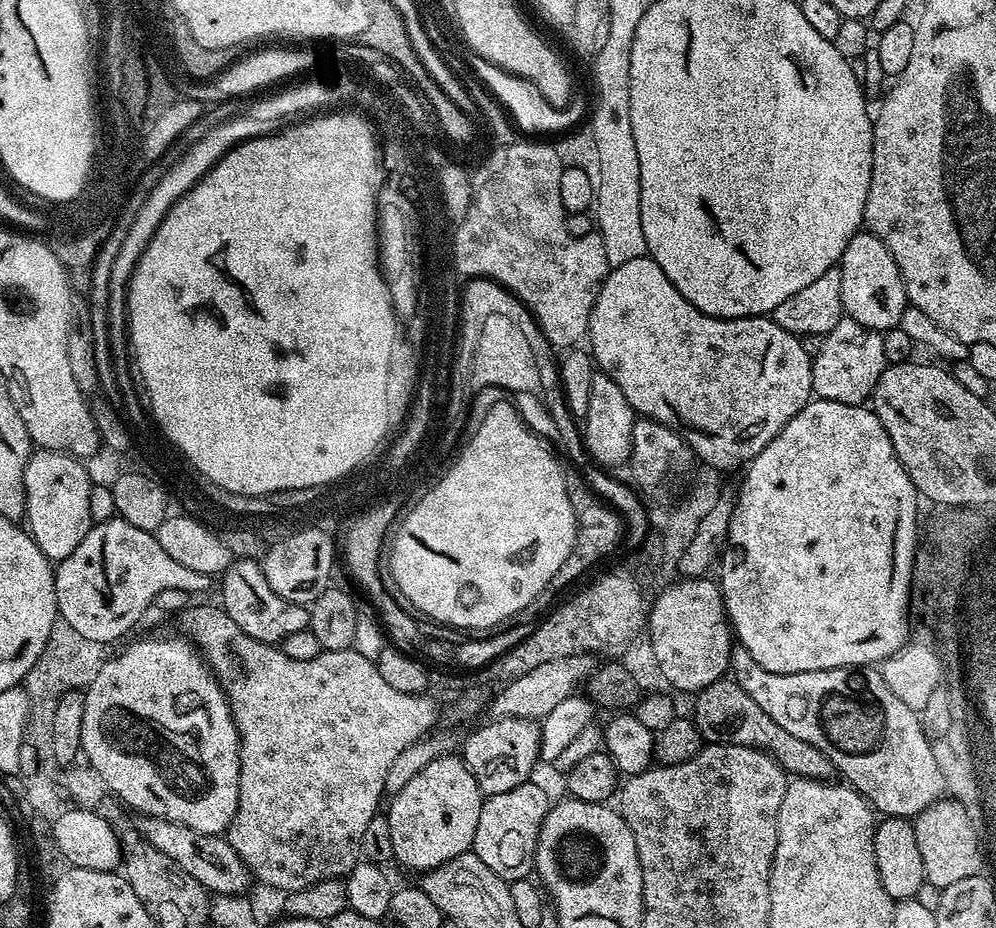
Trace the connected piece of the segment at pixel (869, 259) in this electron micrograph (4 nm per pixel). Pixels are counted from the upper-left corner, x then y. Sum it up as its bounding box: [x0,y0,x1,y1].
[838,230,910,334]

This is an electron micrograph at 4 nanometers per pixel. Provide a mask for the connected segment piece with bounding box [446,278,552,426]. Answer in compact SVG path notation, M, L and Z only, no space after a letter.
M472 278L464 288L464 301L458 304L458 347L451 365L451 399L446 408L447 423L452 426L463 425L464 407L472 396L483 388L505 388L508 392L525 392L536 400L548 404L552 396L548 393L548 376L540 361L539 344L545 343L539 324L524 324L519 316L522 305L507 288L495 280Z

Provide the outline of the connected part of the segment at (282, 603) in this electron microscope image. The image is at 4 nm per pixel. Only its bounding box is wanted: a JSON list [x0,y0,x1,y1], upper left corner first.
[219,559,308,645]

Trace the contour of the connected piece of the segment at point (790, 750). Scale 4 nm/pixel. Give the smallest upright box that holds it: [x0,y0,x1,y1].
[691,678,834,781]

